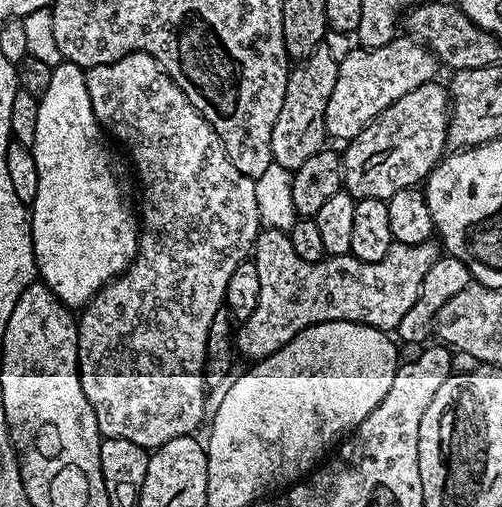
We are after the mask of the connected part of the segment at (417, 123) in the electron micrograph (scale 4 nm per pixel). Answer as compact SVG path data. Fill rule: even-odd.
M433 80L406 92L342 150L342 186L353 198L383 198L419 187L445 157L450 94Z

